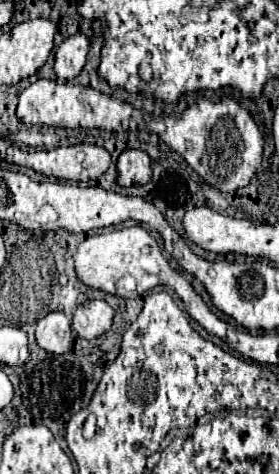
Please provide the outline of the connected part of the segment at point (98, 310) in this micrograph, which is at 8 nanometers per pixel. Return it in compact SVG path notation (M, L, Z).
M91 299L87 303L81 303L73 313L73 329L79 333L79 337L93 339L103 335L111 327L113 309L103 299Z

